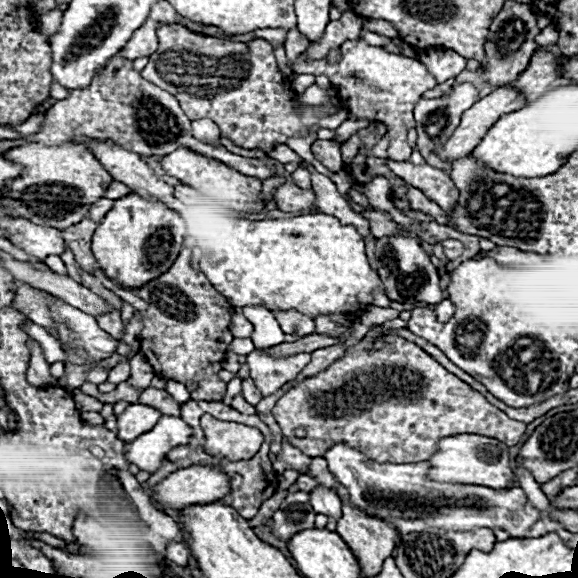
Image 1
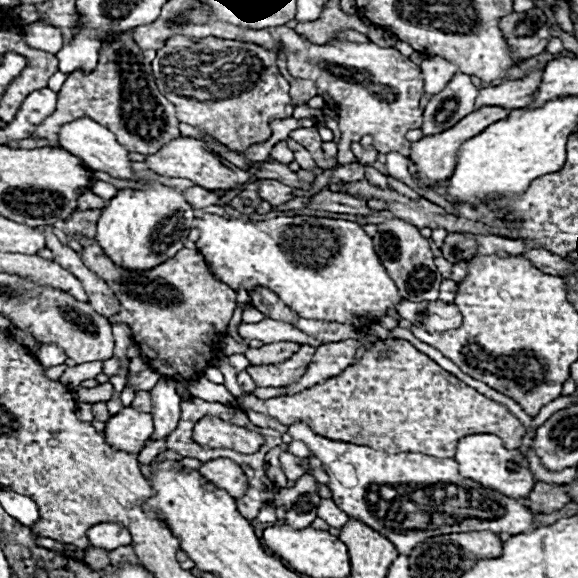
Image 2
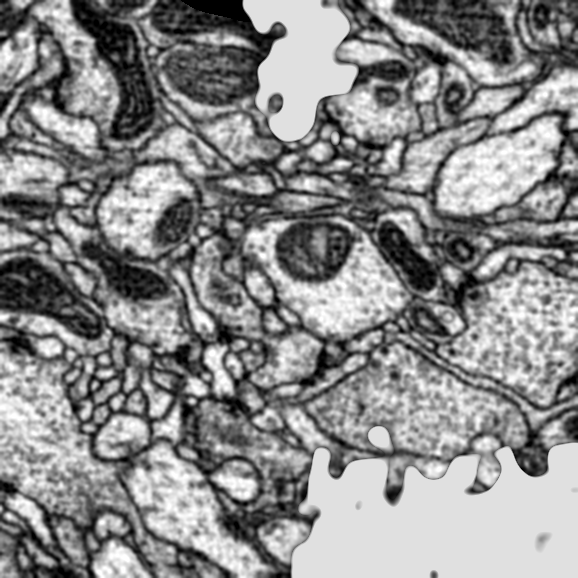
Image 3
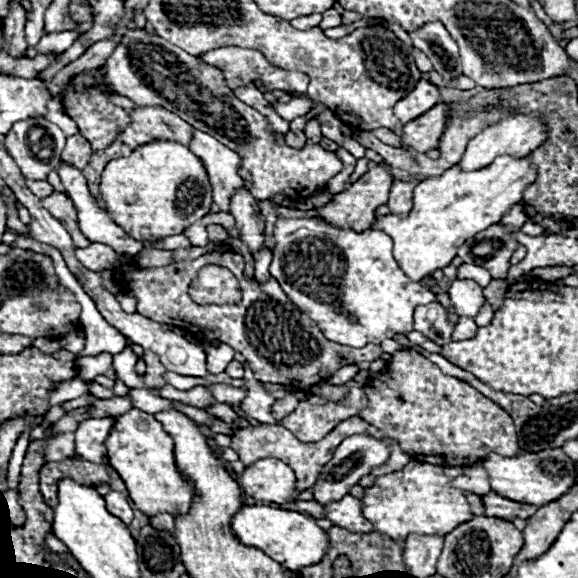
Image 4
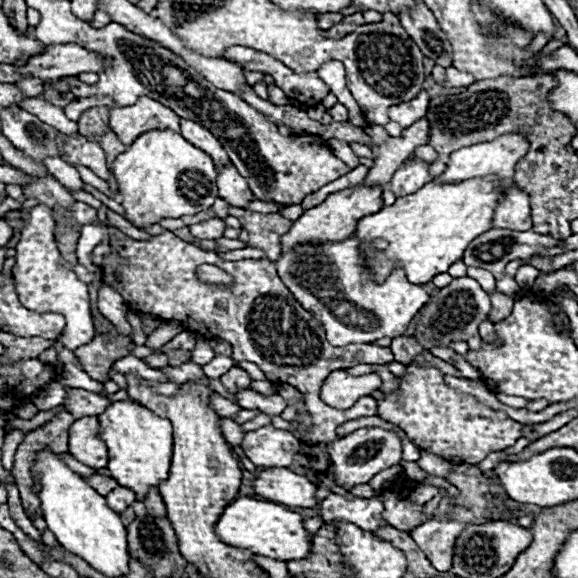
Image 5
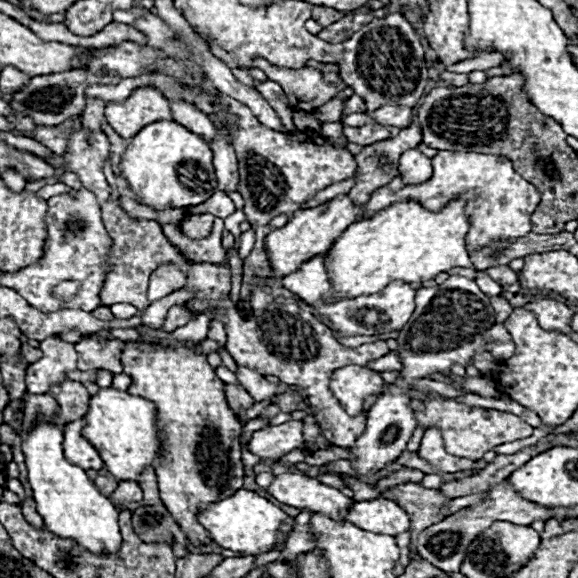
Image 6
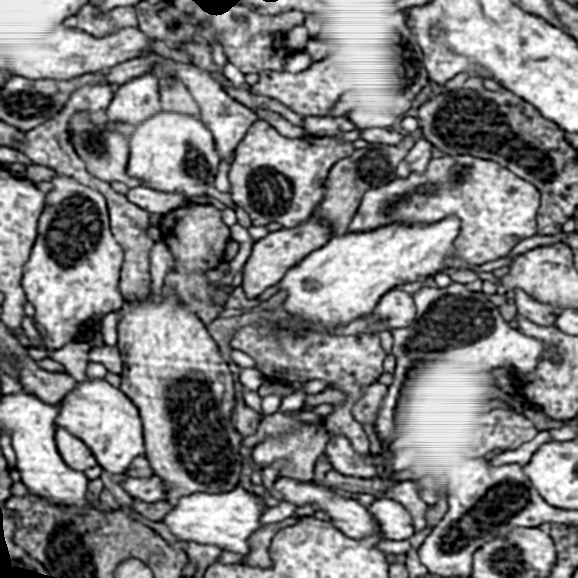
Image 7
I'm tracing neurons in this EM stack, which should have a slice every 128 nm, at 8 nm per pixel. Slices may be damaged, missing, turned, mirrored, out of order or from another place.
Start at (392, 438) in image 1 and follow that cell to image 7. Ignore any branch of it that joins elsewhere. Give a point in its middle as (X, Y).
(495, 430)

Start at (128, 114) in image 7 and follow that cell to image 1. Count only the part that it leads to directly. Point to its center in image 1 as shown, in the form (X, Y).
(237, 192)

